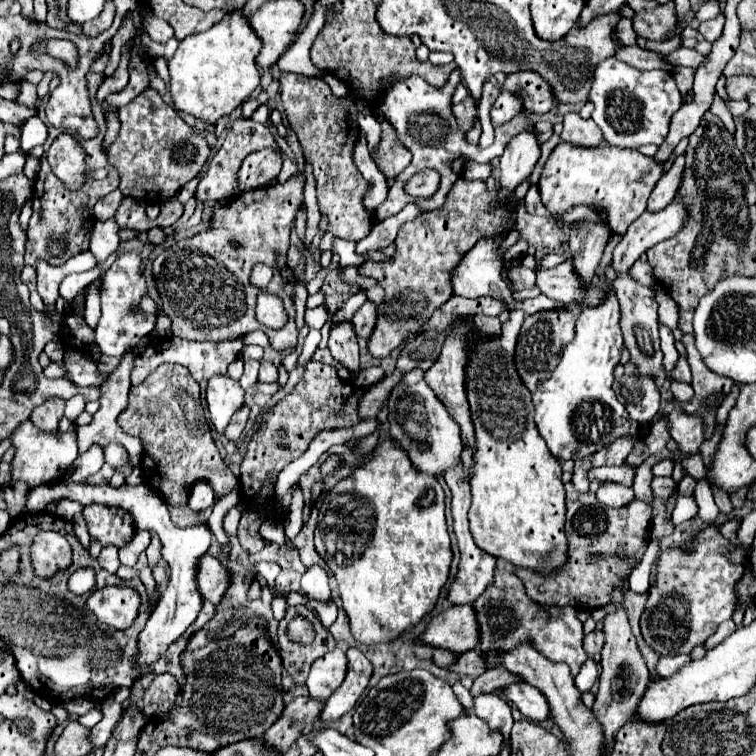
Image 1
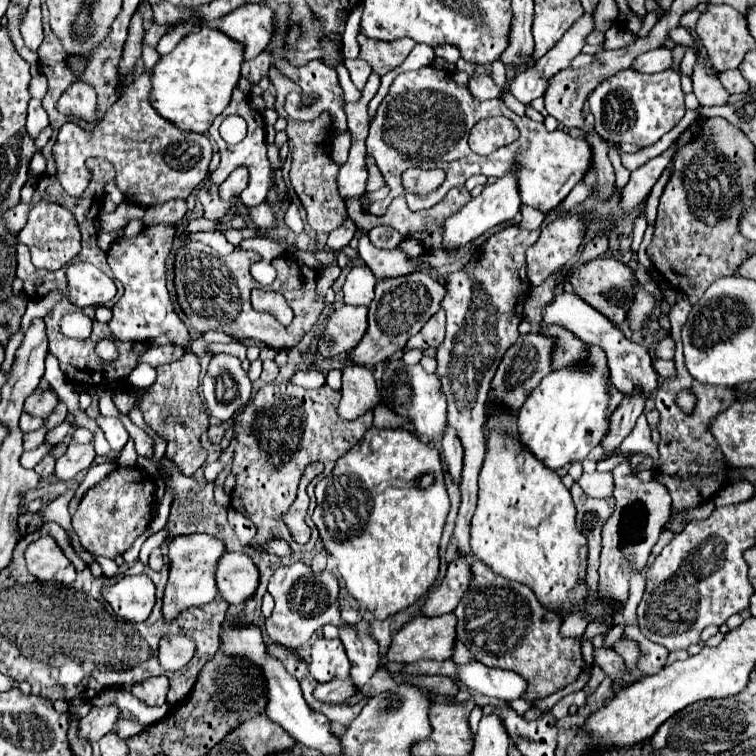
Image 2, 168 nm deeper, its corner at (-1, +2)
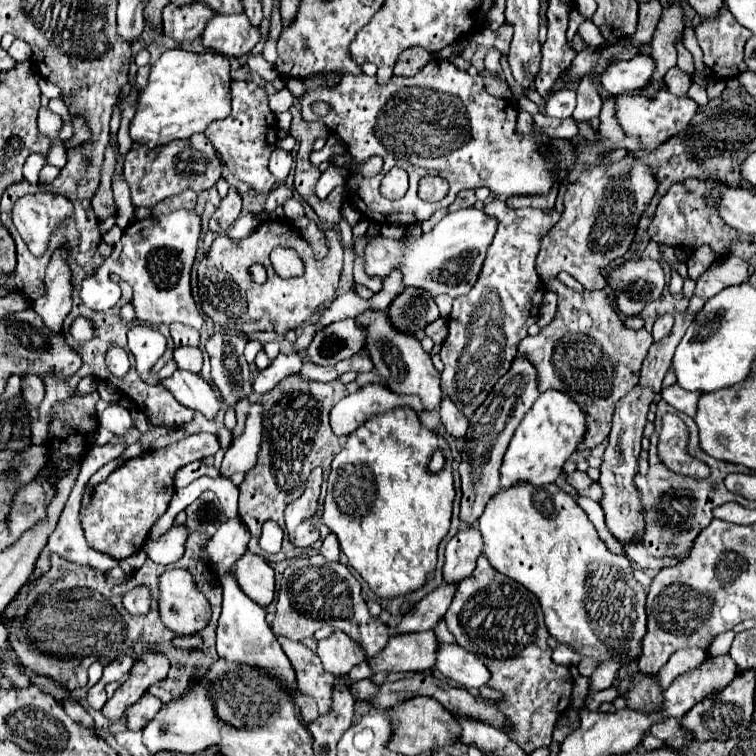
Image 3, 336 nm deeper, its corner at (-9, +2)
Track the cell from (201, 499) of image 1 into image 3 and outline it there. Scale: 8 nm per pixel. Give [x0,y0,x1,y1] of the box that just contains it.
[221,404,261,478]

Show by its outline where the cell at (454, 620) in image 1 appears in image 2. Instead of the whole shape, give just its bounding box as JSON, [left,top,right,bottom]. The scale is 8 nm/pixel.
[387,614,455,664]

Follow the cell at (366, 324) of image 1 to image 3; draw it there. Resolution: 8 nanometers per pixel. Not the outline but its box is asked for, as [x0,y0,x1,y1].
[307,318,365,366]

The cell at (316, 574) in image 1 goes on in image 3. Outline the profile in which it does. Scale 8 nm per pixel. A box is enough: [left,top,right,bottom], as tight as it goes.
[321,534,341,560]

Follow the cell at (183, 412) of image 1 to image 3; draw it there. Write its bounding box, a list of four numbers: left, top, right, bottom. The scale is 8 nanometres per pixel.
[169,322,200,347]

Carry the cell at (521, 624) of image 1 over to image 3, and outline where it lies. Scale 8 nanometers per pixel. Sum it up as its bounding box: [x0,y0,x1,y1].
[443,554,573,754]

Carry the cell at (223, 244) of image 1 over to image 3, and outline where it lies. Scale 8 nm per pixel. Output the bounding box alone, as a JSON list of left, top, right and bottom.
[197,220,344,336]

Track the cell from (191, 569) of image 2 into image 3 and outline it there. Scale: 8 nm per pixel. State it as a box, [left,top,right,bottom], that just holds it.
[203,518,249,578]

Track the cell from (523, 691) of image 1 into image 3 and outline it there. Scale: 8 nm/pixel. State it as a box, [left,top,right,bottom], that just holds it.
[437,644,491,688]

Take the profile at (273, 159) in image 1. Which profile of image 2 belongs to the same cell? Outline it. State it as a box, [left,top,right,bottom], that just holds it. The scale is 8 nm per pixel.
[219,168,247,200]

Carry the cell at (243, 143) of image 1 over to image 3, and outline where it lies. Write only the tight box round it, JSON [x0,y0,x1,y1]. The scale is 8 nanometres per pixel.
[205,80,279,194]

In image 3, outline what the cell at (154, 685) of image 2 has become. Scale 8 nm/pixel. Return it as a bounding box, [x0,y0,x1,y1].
[127,692,163,730]

